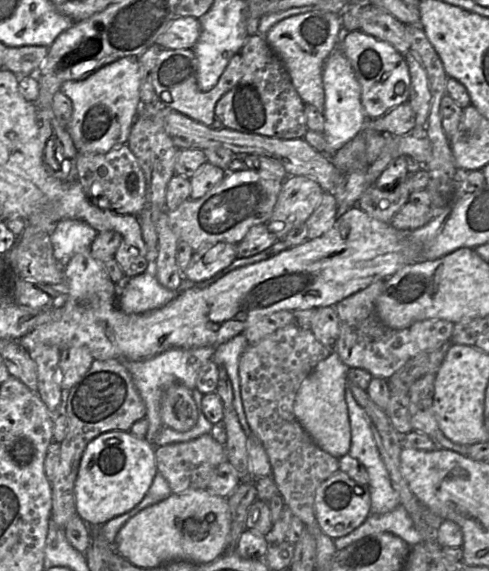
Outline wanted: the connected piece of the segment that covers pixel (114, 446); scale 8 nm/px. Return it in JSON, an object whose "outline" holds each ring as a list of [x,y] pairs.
{"outline":[[[110,431],[93,439],[83,453],[74,485],[78,516],[89,526],[102,526],[137,506],[158,472],[155,448],[129,431]]]}

